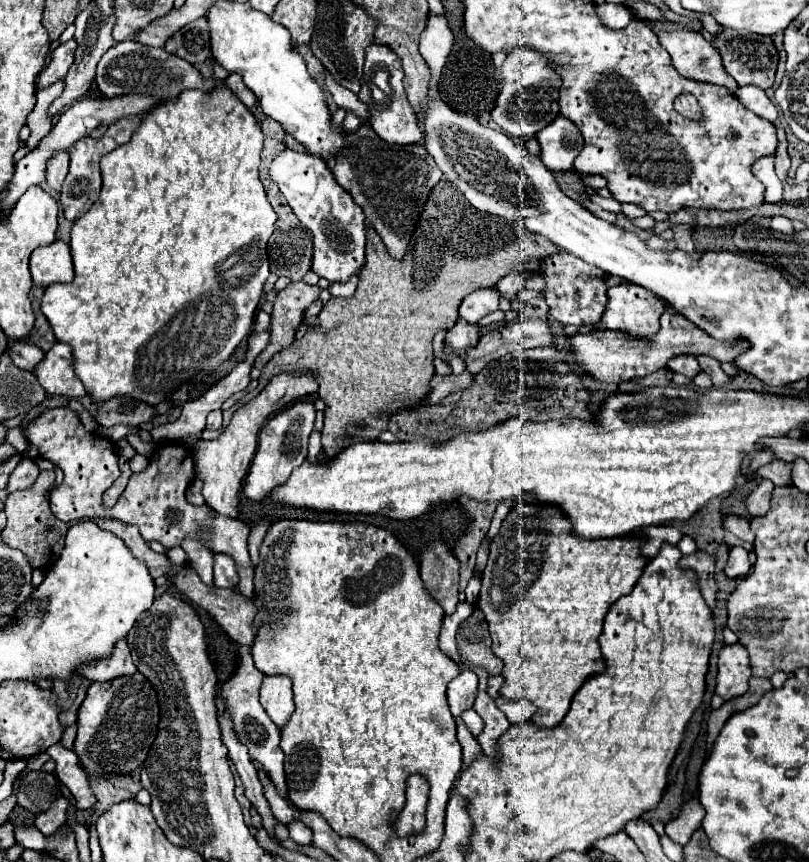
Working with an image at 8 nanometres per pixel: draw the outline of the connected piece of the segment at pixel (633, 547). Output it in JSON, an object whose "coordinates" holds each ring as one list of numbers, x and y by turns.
{"coordinates":[[518,501,492,539,478,597,478,607,484,611,490,625,492,651,504,661,504,685,500,695,506,699,530,699,538,707,534,717,538,727,558,725,582,683,606,669,598,645,604,617,616,599,632,591,646,563,648,559,640,551,640,533,586,543,586,539,574,535,570,521,558,507,554,509,546,503,522,505,522,501]]}

